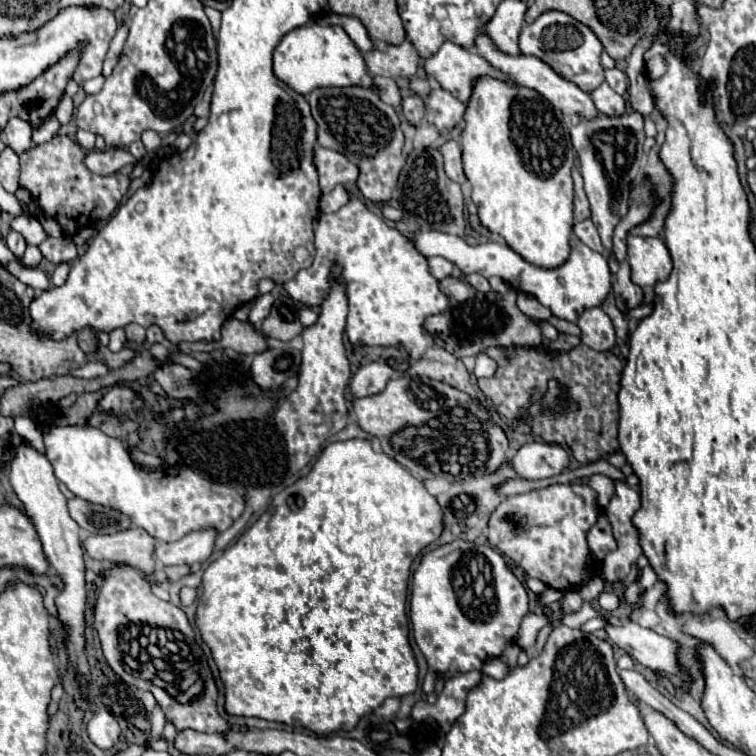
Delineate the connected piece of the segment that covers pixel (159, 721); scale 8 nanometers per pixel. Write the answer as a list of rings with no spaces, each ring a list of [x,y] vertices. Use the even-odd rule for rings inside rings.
[[[156,705],[156,707],[152,709],[152,737],[154,737],[154,739],[158,739],[158,737],[162,735],[164,723],[166,723],[164,711],[160,709],[160,705]]]

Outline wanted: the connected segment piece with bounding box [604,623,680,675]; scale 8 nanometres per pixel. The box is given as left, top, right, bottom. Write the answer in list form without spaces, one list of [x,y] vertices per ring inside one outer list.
[[[606,623],[604,631],[614,645],[624,649],[632,659],[640,661],[642,665],[666,671],[670,675],[680,675],[674,657],[676,645],[670,639],[654,633],[652,629],[644,629],[638,623]]]

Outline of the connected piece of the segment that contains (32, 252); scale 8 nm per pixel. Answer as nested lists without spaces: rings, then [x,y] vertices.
[[[28,245],[26,253],[24,253],[24,257],[22,257],[24,265],[26,265],[26,267],[36,267],[36,265],[40,263],[40,259],[42,259],[42,253],[40,253],[40,249],[38,249],[36,245]]]

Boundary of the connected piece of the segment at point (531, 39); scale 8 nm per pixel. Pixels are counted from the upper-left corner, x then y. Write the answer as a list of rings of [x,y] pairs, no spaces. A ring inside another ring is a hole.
[[[546,11],[532,25],[524,25],[520,31],[520,53],[536,55],[544,63],[548,63],[558,75],[576,83],[586,93],[596,89],[604,81],[604,69],[600,65],[602,51],[604,47],[600,39],[592,33],[592,29],[562,11]]]

